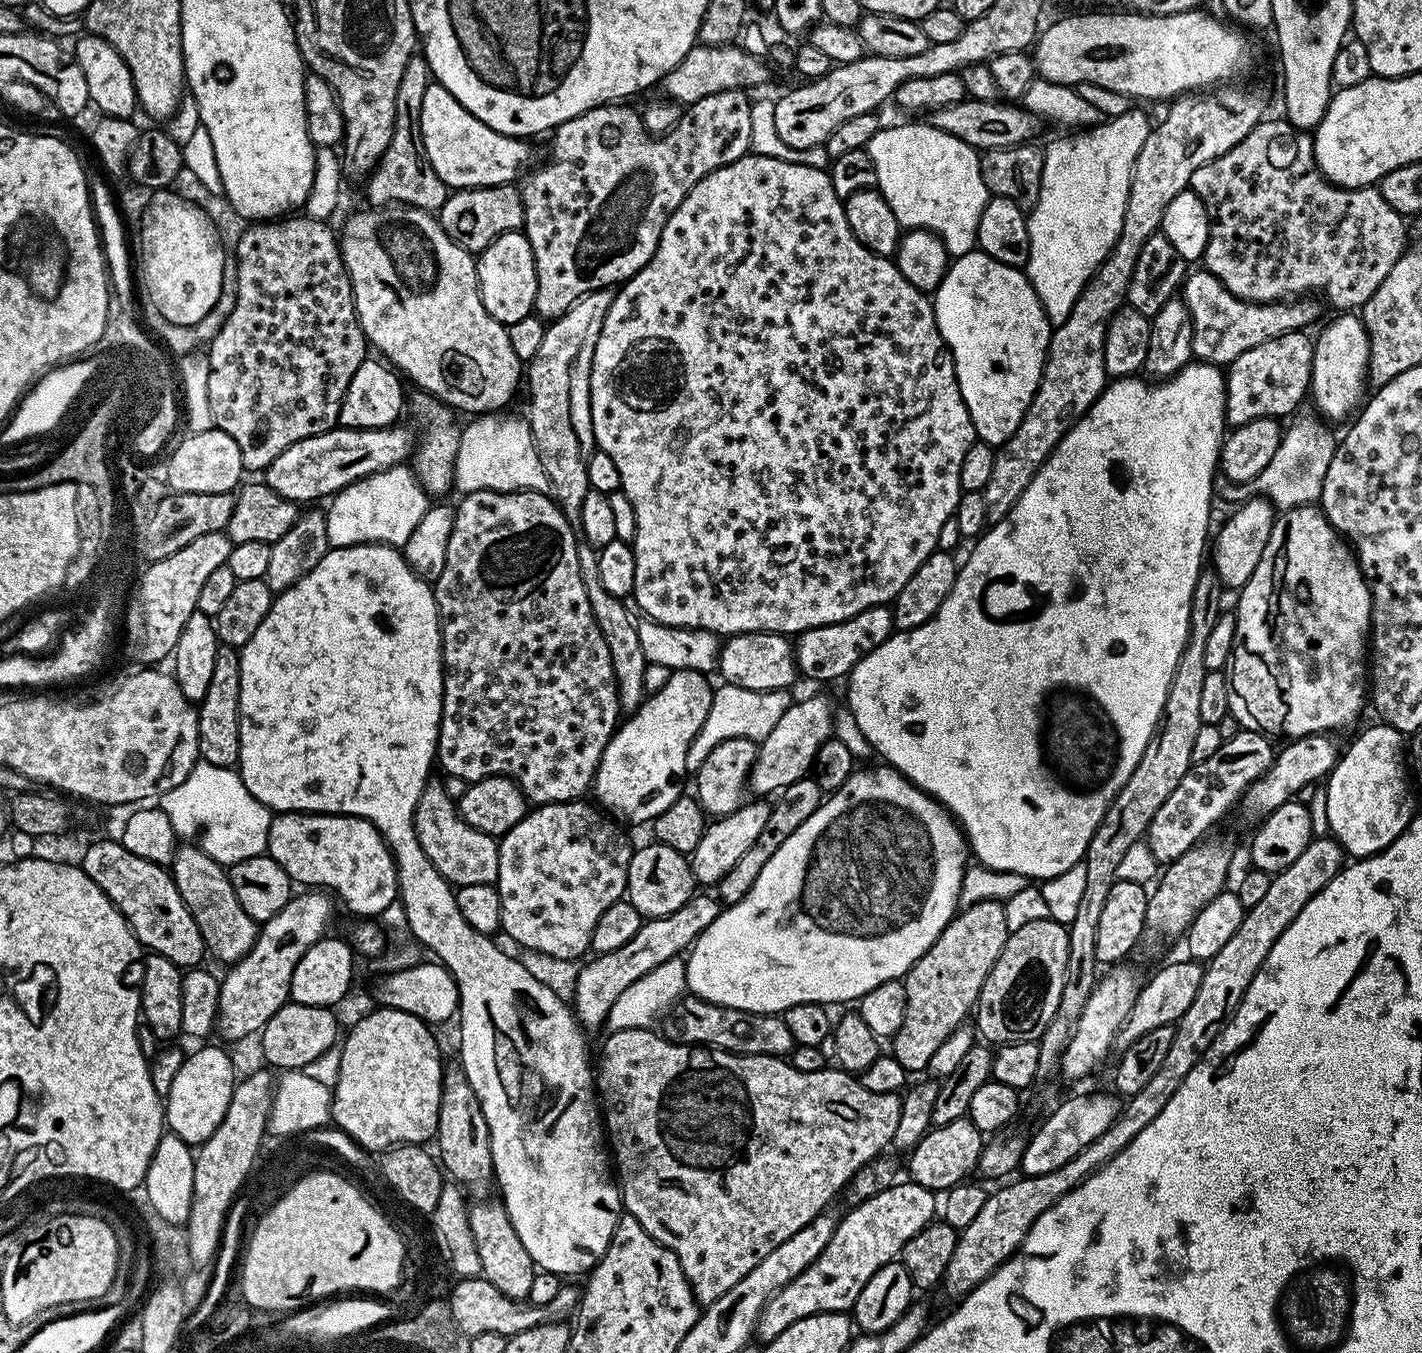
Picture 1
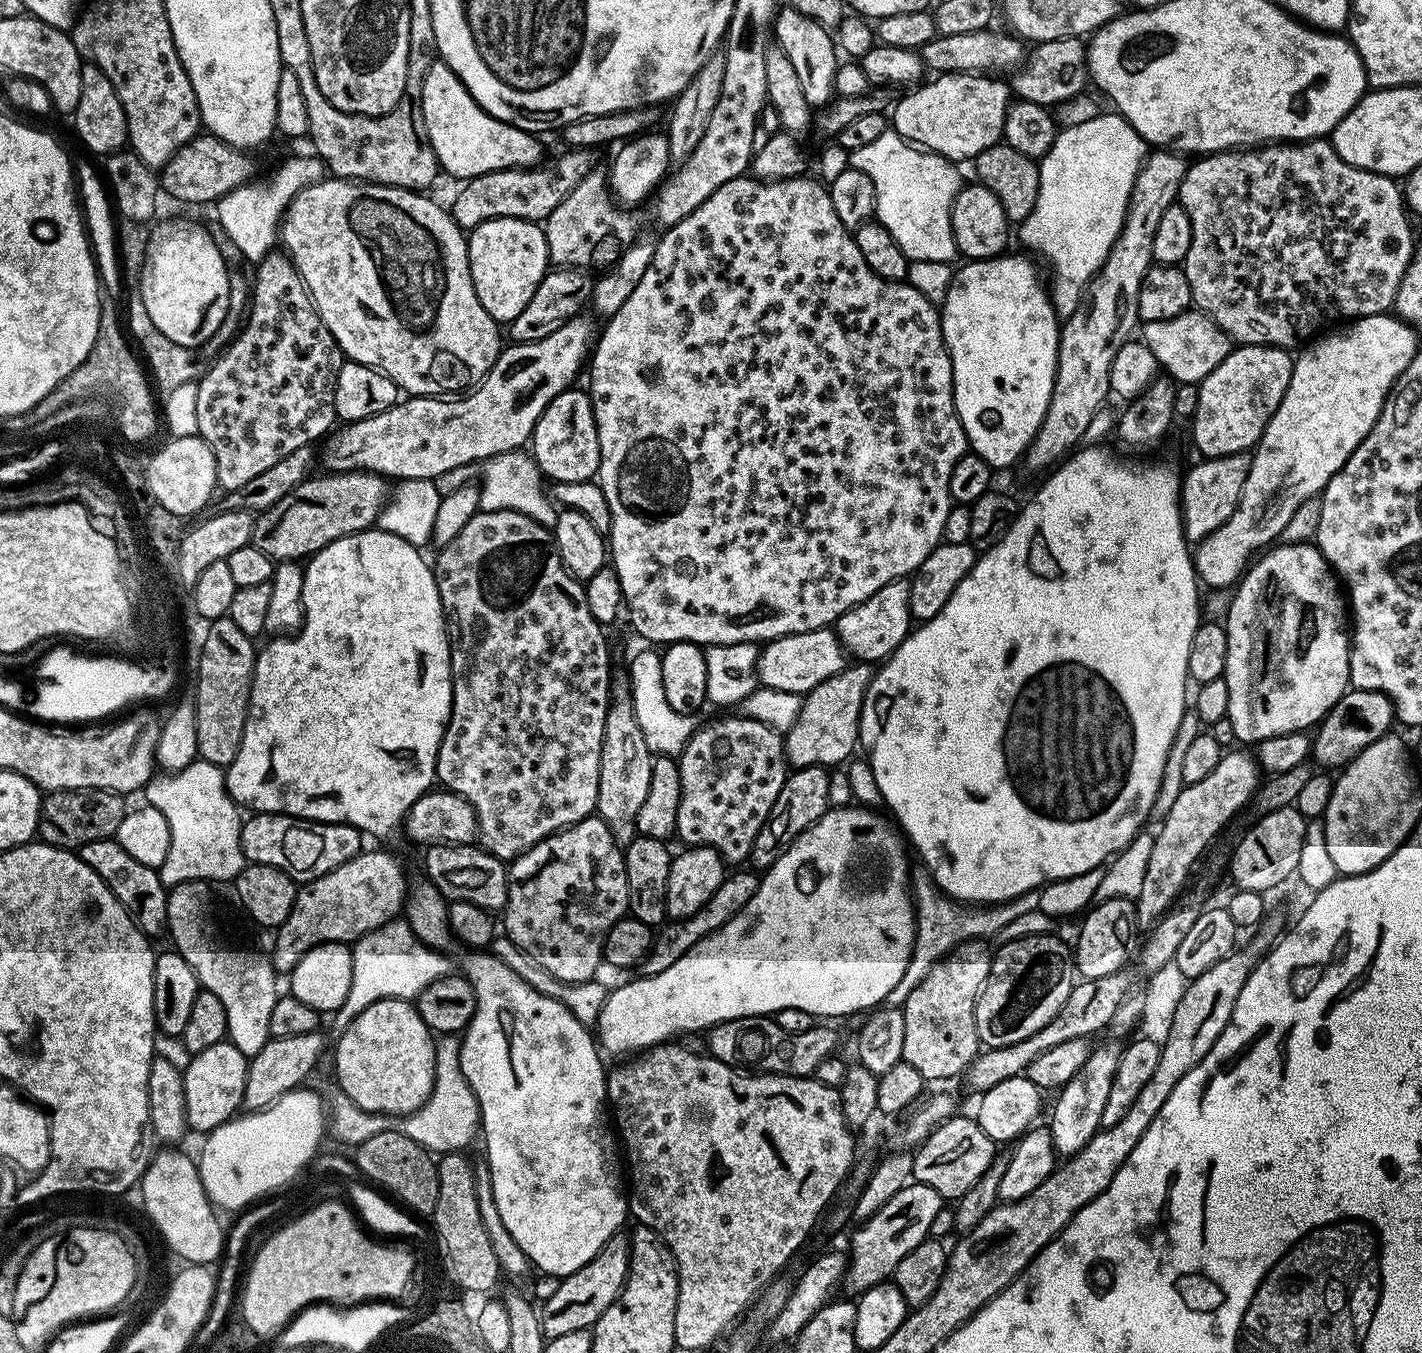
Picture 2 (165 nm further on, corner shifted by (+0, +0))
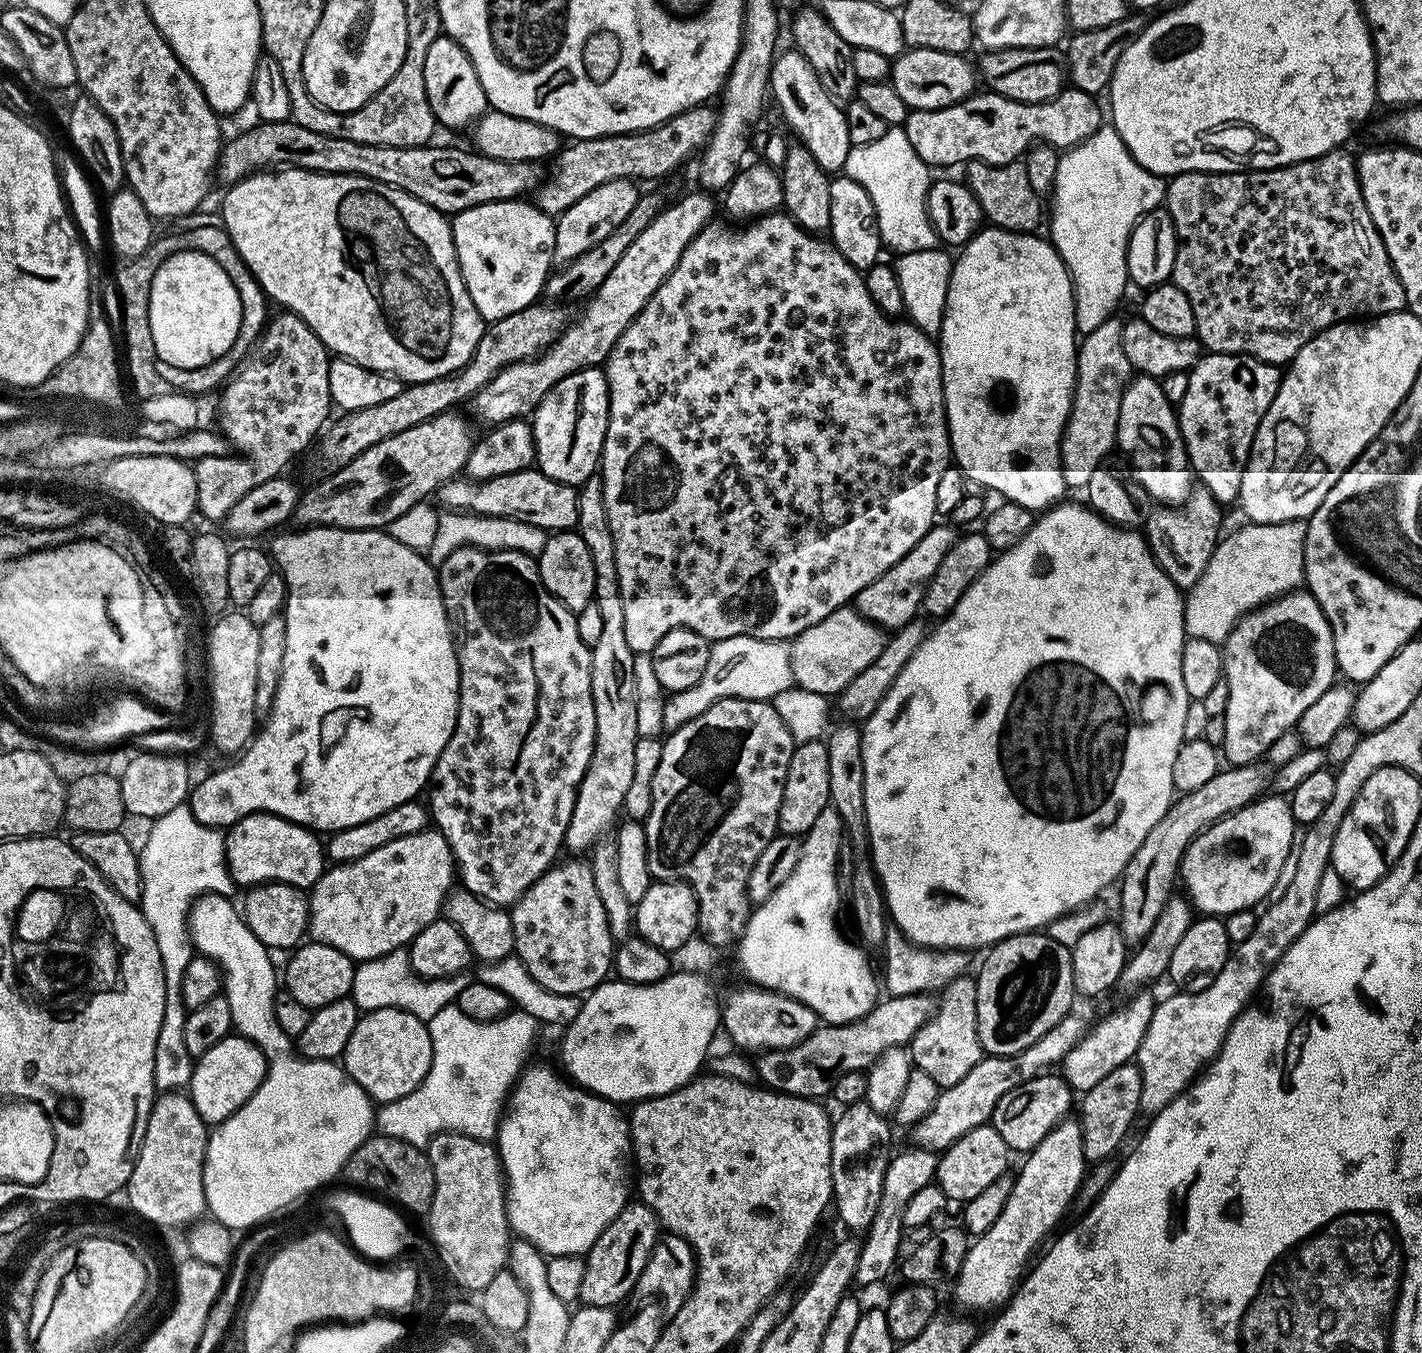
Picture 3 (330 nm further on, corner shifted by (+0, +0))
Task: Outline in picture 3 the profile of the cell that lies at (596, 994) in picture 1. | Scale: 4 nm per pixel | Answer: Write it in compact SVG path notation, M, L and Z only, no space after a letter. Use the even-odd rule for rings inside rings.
M823 739L811 740L805 744L796 744L792 749L790 766L786 770L786 786L782 790L782 806L778 806L778 834L762 850L758 862L754 862L754 870L750 870L748 883L748 902L755 906L764 904L790 874L794 874L794 866L798 866L802 838L814 826L818 814L830 807L830 769L826 750L827 743ZM784 832L788 836L784 836ZM796 836L796 840L794 837Z

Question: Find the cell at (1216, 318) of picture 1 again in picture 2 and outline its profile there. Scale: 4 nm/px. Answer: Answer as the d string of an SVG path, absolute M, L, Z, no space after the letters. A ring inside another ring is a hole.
M1189 310L1178 314L1178 318L1166 318L1158 322L1143 321L1142 339L1154 354L1157 365L1177 385L1196 386L1206 378L1232 351L1234 344L1210 317L1199 310Z

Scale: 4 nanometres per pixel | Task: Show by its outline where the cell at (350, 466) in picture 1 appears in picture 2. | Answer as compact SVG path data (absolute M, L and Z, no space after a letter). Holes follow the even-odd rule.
M581 314L573 318L570 322L566 322L566 326L562 326L562 330L554 330L554 334L550 334L546 338L542 338L538 342L526 342L525 344L518 344L515 342L509 343L501 351L500 357L494 362L494 366L488 371L487 376L475 385L463 398L441 398L439 396L408 396L401 399L393 408L387 408L382 414L374 414L370 418L362 418L361 420L353 420L343 425L344 429L340 433L337 431L335 435L327 441L328 445L324 448L324 464L329 473L334 472L377 472L380 476L385 478L399 478L400 480L430 480L435 481L437 476L446 474L455 468L466 468L475 465L477 462L489 460L491 456L497 456L503 452L514 452L523 449L525 445L532 439L532 431L535 430L535 424L542 418L543 412L554 398L558 398L560 392L563 392L573 382L572 379L580 372L580 367L585 367L586 361L589 359L590 353L594 347L594 341L598 336L598 324L591 315Z

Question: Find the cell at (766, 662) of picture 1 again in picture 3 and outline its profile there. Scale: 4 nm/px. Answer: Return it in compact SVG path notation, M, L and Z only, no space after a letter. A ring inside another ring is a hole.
M845 606L834 610L822 622L802 630L791 641L792 678L795 687L802 690L814 690L814 694L822 694L829 698L839 697L866 666L882 654L886 643L885 629L870 622L854 606Z

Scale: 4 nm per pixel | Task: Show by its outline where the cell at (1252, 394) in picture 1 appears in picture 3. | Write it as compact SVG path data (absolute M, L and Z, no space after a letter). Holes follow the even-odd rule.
M1213 352L1201 355L1187 375L1189 385L1185 397L1178 404L1178 419L1180 433L1188 451L1188 463L1192 466L1195 479L1208 489L1221 506L1235 505L1240 499L1242 474L1248 465L1248 456L1252 453L1256 431L1280 389L1281 369L1253 356Z

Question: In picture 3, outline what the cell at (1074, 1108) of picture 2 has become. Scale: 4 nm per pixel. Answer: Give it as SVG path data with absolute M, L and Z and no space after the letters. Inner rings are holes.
M1065 1118L1059 1124L1054 1125L1050 1134L1046 1134L1046 1138L1042 1138L1042 1142L1038 1142L1038 1146L1032 1152L1027 1153L1023 1160L1024 1165L1021 1166L1020 1173L1015 1173L1010 1198L1006 1198L1006 1206L1002 1206L1002 1214L994 1218L994 1226L990 1226L986 1234L975 1237L969 1243L968 1253L962 1262L960 1273L954 1277L956 1300L965 1308L961 1308L965 1313L976 1314L972 1312L992 1311L995 1313L1003 1308L1011 1300L1012 1293L1016 1291L1018 1281L1025 1275L1030 1261L1037 1255L1036 1247L1040 1243L1043 1245L1061 1227L1060 1219L1067 1214L1072 1200L1074 1204L1077 1199L1080 1183L1084 1181L1086 1175L1079 1119Z

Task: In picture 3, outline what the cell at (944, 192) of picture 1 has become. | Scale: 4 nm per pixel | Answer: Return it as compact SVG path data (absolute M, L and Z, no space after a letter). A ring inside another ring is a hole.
M889 126L886 134L870 146L852 147L844 163L843 175L849 176L870 194L876 211L876 221L880 231L880 242L885 249L893 248L893 253L930 250L937 247L936 231L928 217L926 198L933 182L929 165L918 158L910 138L906 138L903 127Z

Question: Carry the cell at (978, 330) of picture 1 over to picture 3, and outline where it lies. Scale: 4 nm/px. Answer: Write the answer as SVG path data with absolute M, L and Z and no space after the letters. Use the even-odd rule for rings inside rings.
M984 226L968 239L968 243L963 245L959 252L960 257L957 255L952 265L944 321L938 337L944 379L944 405L948 415L948 436L952 440L954 464L971 483L973 480L974 483L997 492L1005 501L1026 506L1033 514L1040 514L1061 503L1065 499L1064 492L1066 493L1063 466L1060 463L1060 440L1063 438L1068 416L1071 414L1072 397L1075 394L1078 349L1072 277L1069 276L1068 267L1064 265L1064 260L1056 252L1054 245L1045 237L1043 240L1040 234L1008 232L1005 228Z

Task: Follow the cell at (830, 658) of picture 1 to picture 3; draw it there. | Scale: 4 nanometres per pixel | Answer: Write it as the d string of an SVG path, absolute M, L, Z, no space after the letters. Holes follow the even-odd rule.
M951 523L933 524L930 531L918 538L918 546L914 546L914 550L906 554L906 558L894 562L894 566L890 566L886 574L882 574L874 582L870 582L866 590L859 592L854 607L860 611L861 616L885 630L901 628L906 626L906 622L917 619L924 603L926 586L930 586L930 578L934 578L942 558L946 558L946 550L950 550L957 539L957 529Z

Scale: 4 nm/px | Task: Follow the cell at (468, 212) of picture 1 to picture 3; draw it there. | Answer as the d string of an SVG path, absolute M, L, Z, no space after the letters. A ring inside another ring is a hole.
M697 106L687 108L674 118L666 118L653 128L641 132L623 132L613 136L599 136L589 140L578 140L561 147L550 164L550 175L534 193L536 207L556 218L574 202L581 200L590 190L598 190L606 182L615 180L660 180L676 171L688 159L704 151L718 115L715 107Z

